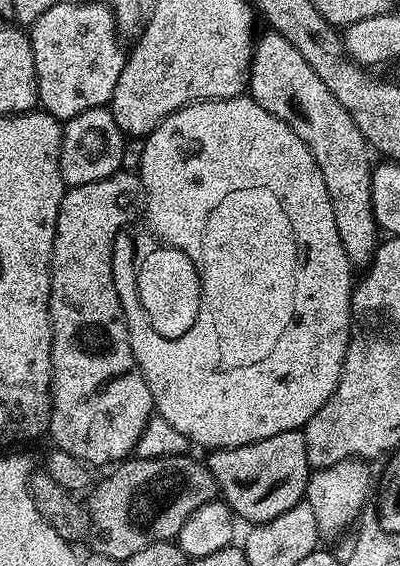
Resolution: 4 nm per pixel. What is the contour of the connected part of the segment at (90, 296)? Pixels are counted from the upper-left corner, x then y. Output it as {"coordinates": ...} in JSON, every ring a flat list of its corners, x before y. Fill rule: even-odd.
{"coordinates":[[120,172,111,174,100,182,70,187,64,193,61,208,57,212,57,232,53,240,53,256,51,257,51,331,53,332,53,344,51,345,51,425,49,427,49,438,55,441,52,443,58,449,69,452,69,456,77,456,77,460,86,462,92,468,107,465,107,467,110,467,112,464,118,464,132,457,135,453,137,440,141,440,141,432,145,432,145,424,153,416,149,384,145,384,145,376,139,371,139,365,133,356,133,348,129,344,127,321,123,315,123,305,117,296,117,288,115,287,117,270,111,260,113,244,116,238,124,233,123,225,126,224,127,217,131,214,131,205,138,198,140,201,141,183,138,173]]}

